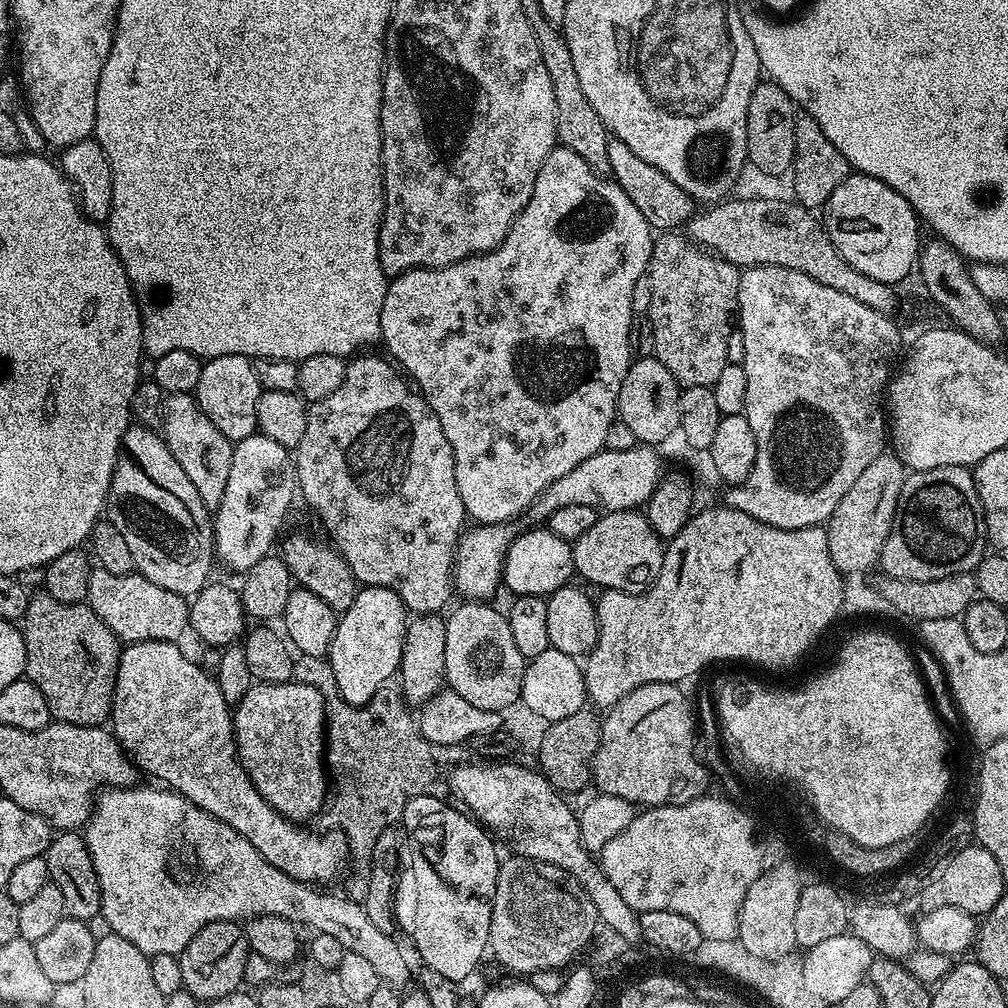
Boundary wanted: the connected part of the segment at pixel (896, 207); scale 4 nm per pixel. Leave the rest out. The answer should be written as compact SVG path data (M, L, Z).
M849 174L842 186L838 186L838 190L834 190L834 194L830 194L824 203L822 223L838 254L842 254L842 258L846 258L854 270L862 270L866 278L896 286L899 280L906 279L911 272L913 275L922 247L922 224L910 202L886 186L886 182Z

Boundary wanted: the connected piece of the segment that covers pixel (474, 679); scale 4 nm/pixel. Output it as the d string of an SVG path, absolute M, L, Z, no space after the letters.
M464 602L461 608L453 607L447 613L444 678L447 687L466 698L470 706L503 713L504 708L520 700L526 657L518 650L514 634L510 634L507 615L492 606L488 602Z

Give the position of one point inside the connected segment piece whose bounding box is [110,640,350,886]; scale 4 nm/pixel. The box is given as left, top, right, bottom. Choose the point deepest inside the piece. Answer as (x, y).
(171, 718)

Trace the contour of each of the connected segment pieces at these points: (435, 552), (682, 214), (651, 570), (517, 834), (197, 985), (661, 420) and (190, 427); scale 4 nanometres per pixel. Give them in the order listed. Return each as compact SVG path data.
M360 354L347 361L348 369L342 378L342 386L338 386L338 390L334 390L330 398L314 400L308 404L306 434L302 434L302 442L294 449L298 492L301 497L304 495L305 502L320 515L325 530L332 535L331 543L344 557L344 561L348 563L361 585L394 590L398 598L402 598L409 613L440 614L449 607L448 599L454 596L452 561L456 554L456 543L460 541L462 529L465 527L464 520L466 521L462 494L458 494L458 478L454 478L454 450L450 450L450 442L446 442L446 434L442 434L442 422L438 422L434 410L430 410L419 391L413 390L409 381L387 359L384 361L376 356L364 355L368 354Z
M609 139L607 154L609 155L611 177L634 202L634 206L638 207L642 216L655 231L675 231L691 220L696 210L694 209L695 201L680 186L671 182L668 175L662 174L656 166L651 166L648 162L643 161L621 140Z
M627 508L621 512L605 511L597 515L594 526L582 534L572 544L572 562L577 573L584 575L583 579L590 583L596 583L602 589L613 588L619 592L635 594L644 591L657 578L662 570L662 558L664 557L665 541L655 532L647 515L643 511Z
M482 762L479 768L461 769L460 773L457 773L456 779L450 783L450 789L461 800L459 803L485 829L496 834L507 831L508 836L512 836L511 847L514 849L515 855L525 856L528 860L553 864L562 870L566 870L572 877L579 880L594 902L599 923L603 927L605 924L608 927L605 929L610 930L611 935L621 936L626 941L638 938L640 936L640 917L634 909L626 906L622 894L618 894L618 890L614 890L614 882L610 882L604 877L604 872L601 870L599 863L582 846L580 822L574 808L572 812L571 806L564 801L567 799L552 787L552 783L544 777L543 772L535 767L532 767L533 769L523 768L520 764L512 763L514 762Z
M218 920L202 926L179 955L183 991L195 1000L207 1002L241 991L246 958L250 949L243 927L234 920Z
M648 354L641 358L633 359L632 365L626 370L626 378L622 378L622 390L618 390L618 402L616 410L618 419L630 426L630 431L634 438L644 446L660 446L663 440L668 440L673 435L677 435L680 427L680 394L682 385L676 381L674 374L662 366L662 362L657 360L655 355Z
M165 395L161 402L161 410L164 445L168 447L170 454L174 454L174 458L178 458L178 466L182 466L182 470L186 470L186 478L190 478L190 482L194 482L194 490L198 490L198 498L202 498L202 502L208 509L215 510L222 502L222 494L226 494L226 481L230 479L233 441L228 440L226 434L222 434L222 430L218 430L218 426L214 426L214 422L210 422L210 418L206 418L206 414L202 414L195 395Z

